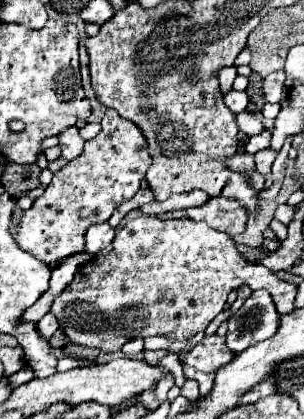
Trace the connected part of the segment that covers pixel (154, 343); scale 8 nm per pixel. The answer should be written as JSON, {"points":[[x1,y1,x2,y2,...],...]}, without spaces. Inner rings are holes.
{"points":[[148,337,144,339,144,351,152,351,152,349,168,349,172,345,172,339,168,337]]}

